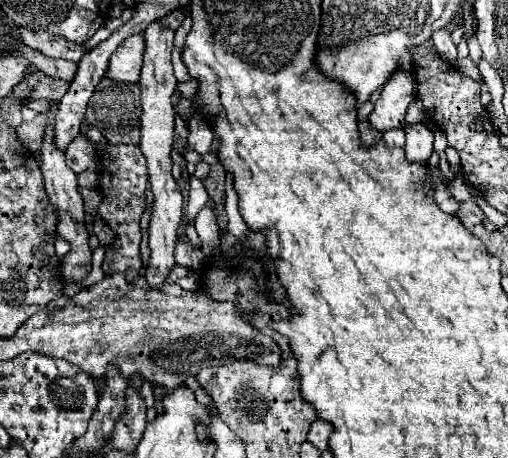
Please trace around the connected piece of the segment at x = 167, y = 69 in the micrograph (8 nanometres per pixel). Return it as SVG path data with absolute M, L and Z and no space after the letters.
M154 20L144 30L144 38L146 38L146 52L144 52L144 66L142 66L142 74L140 74L140 90L142 90L140 150L148 160L148 180L150 180L150 190L154 194L154 210L152 210L152 218L150 218L150 226L148 226L152 256L146 266L146 280L148 280L150 288L162 288L162 284L166 284L170 270L176 264L174 262L174 246L176 246L178 226L182 222L182 206L184 206L184 198L178 190L178 184L174 182L174 178L170 174L170 168L172 168L170 150L172 150L172 142L174 142L174 116L176 116L176 112L172 108L172 100L170 100L170 96L176 90L176 76L174 76L172 62L170 62L170 54L174 48L174 44L172 44L174 30L164 28L164 24L160 24L160 20Z

